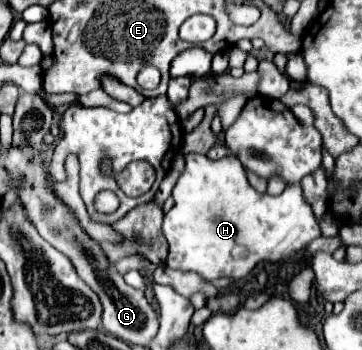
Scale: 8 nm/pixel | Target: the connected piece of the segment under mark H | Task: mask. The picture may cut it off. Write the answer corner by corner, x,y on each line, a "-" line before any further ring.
187,154
185,162
185,172
179,176
173,188
175,206
163,218
163,234
169,242
167,258
173,258
173,268
183,272
197,272
205,280
239,280
247,276
259,262
277,262
281,258
289,258
301,252
303,246
313,238
321,236
321,226
311,206
305,202
299,184
287,186
281,196
261,196
249,184
245,168
233,154
227,154
219,160
209,160
207,156
199,154

